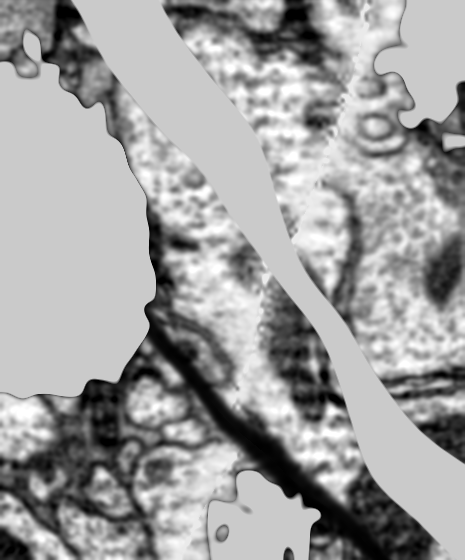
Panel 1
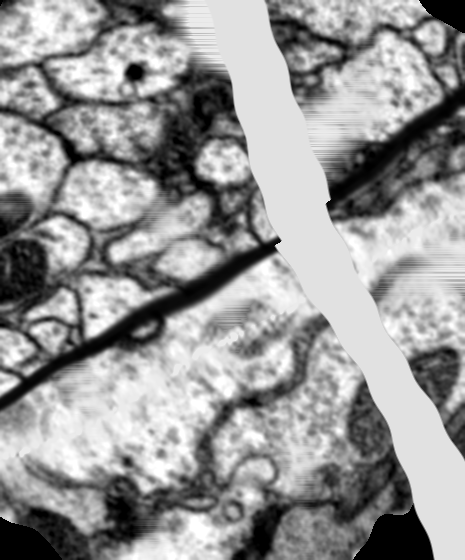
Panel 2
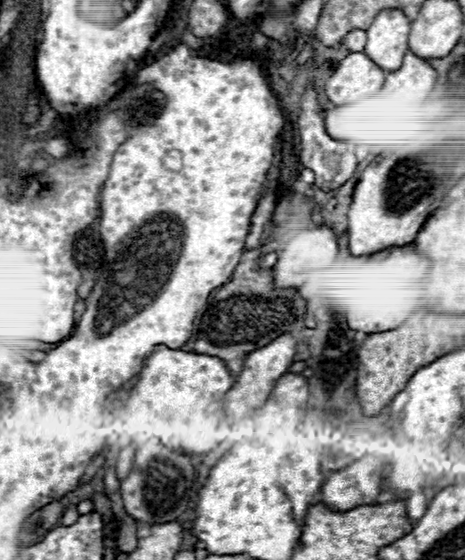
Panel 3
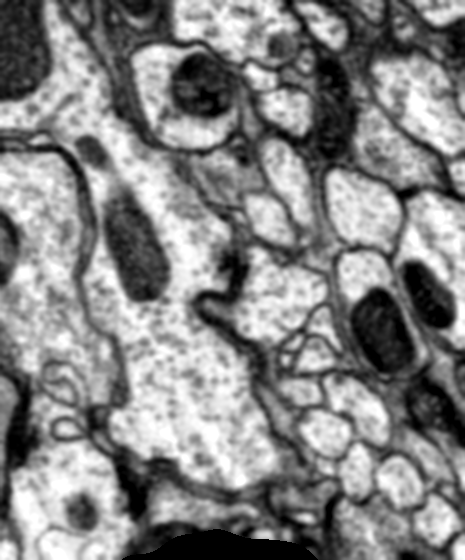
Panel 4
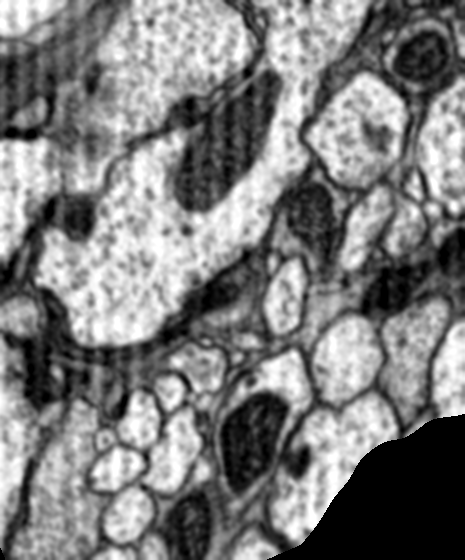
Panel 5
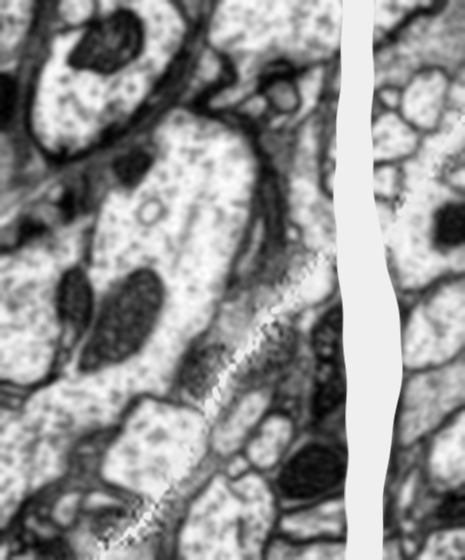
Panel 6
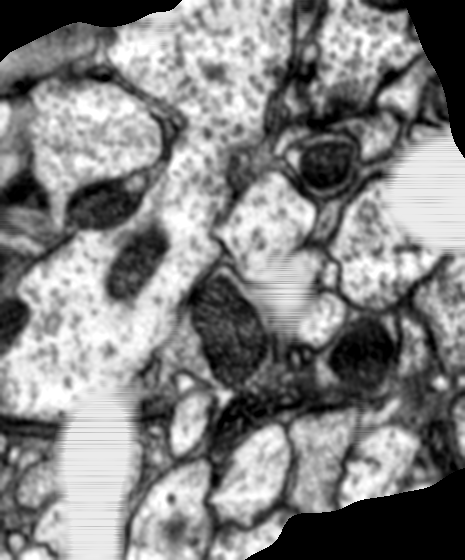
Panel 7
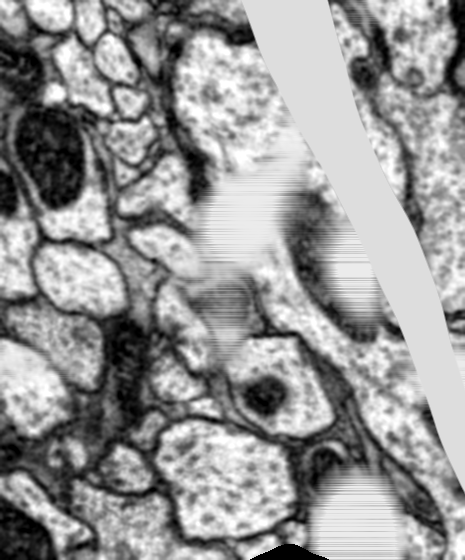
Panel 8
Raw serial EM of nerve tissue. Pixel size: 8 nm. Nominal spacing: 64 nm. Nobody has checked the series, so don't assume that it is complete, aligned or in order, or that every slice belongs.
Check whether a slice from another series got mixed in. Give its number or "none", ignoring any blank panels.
none

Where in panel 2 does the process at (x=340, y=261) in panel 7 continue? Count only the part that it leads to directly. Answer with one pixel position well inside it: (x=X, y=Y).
(x=388, y=92)

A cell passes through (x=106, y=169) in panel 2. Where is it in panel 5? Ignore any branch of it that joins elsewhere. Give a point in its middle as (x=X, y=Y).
(x=347, y=356)

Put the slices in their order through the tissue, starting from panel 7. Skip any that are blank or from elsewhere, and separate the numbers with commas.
7, 6, 3, 5, 8, 1, 4, 2

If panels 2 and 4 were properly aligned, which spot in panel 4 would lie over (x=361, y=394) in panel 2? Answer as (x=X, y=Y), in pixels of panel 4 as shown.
(x=15, y=251)

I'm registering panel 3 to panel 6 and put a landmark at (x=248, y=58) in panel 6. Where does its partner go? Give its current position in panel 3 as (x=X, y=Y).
(x=240, y=3)

